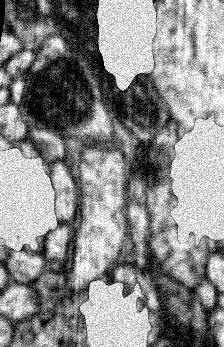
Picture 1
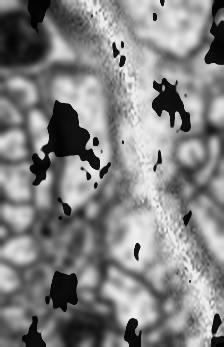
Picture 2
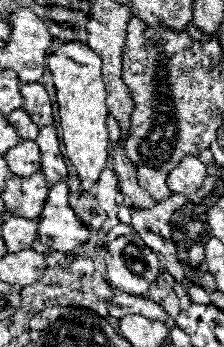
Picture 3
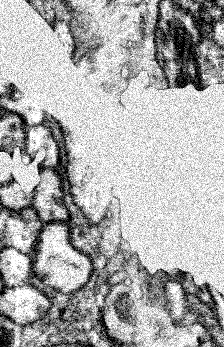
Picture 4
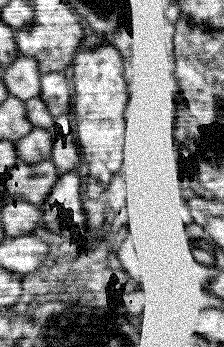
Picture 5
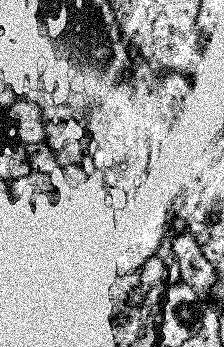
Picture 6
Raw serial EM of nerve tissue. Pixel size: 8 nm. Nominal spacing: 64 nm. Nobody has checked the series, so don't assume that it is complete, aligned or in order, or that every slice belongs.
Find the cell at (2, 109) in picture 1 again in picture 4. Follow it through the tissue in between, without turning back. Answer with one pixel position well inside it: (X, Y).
(8, 134)

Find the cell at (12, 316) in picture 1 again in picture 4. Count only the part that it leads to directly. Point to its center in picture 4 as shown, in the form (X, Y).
(24, 305)

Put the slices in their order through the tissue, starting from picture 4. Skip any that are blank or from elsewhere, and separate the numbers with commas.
4, 3, 5, 6, 2, 1

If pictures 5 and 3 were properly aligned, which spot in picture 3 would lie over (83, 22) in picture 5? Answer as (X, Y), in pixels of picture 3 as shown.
(55, 29)

